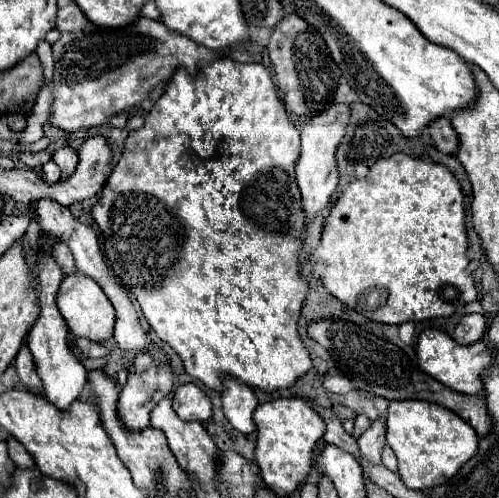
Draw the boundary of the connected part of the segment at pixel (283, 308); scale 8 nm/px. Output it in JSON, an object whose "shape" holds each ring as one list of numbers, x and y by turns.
{"shape":[[225,57,205,67,205,71,197,71,197,75,177,69,177,75,173,75,173,83,169,83,165,93,157,99,153,111,145,117,143,129,129,133,123,153,111,177,107,179,97,205,93,205,91,209,91,215,103,233,105,255,109,255,107,259,113,267,113,273,135,295,147,323,159,335,159,339,171,345,175,353,181,357,185,371,191,377,205,383,207,387,211,387,213,391,221,391,221,377,231,375,247,385,271,393,275,389,291,387,295,379,299,379,311,369,311,357,297,335,299,311,309,291,309,285,299,275,299,253,303,249,305,215,301,215,301,193,297,191,295,183,297,159,299,131,289,121,277,97,277,89,273,85,269,69,265,69,261,63,239,63,235,59]]}

